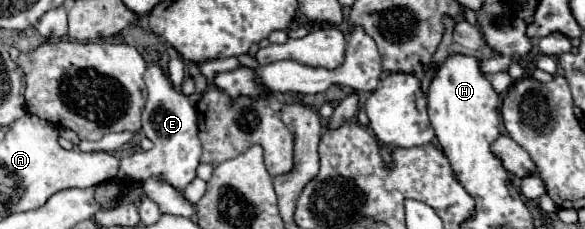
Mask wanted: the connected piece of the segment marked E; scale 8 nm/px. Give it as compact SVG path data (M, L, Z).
M150 61L146 65L144 81L148 87L148 101L142 113L142 131L150 141L154 141L154 147L150 151L134 153L122 159L118 177L130 181L146 181L150 179L150 175L158 175L160 179L166 179L166 183L174 183L174 187L182 191L196 177L196 167L200 163L198 159L202 155L196 109L188 101L188 97L172 85L158 61Z

